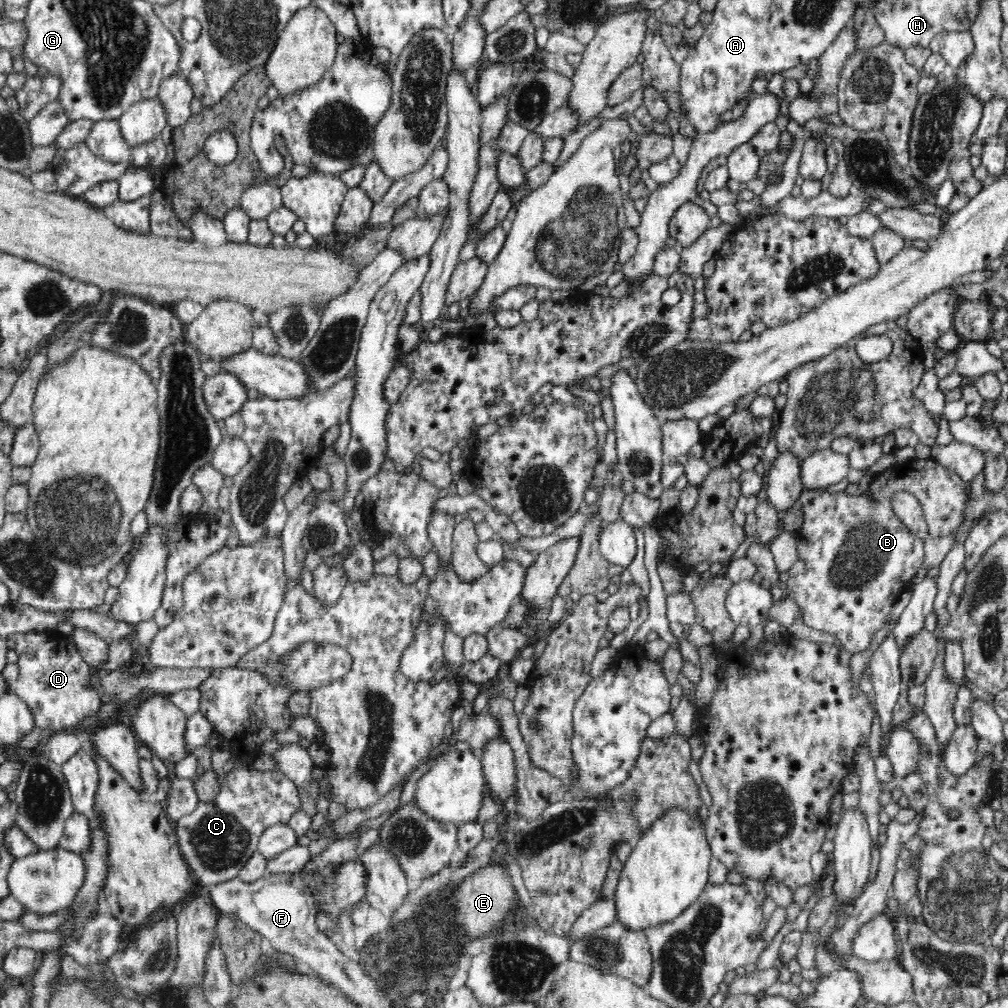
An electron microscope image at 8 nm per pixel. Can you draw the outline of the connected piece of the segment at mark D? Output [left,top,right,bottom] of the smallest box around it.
[6,631,101,731]

